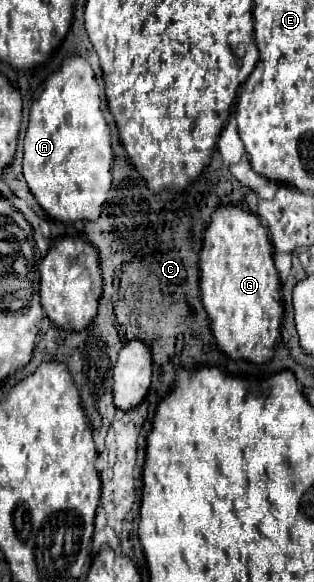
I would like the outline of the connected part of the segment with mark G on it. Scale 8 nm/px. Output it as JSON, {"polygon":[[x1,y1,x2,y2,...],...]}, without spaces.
{"polygon":[[230,202,216,206,200,250,200,296,222,352,234,360,244,358,256,364,272,358,284,308,268,230,256,214]]}

